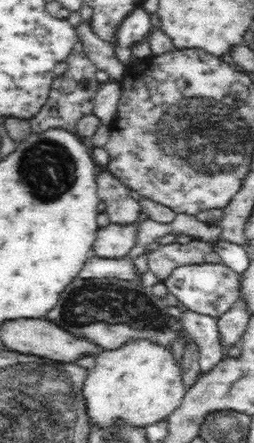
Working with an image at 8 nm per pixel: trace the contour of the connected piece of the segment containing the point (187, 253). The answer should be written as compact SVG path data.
M197 239L187 242L186 244L180 244L179 242L163 244L147 255L148 270L163 281L177 266L200 265L205 262L205 256L207 256L213 248L214 242L205 242Z

